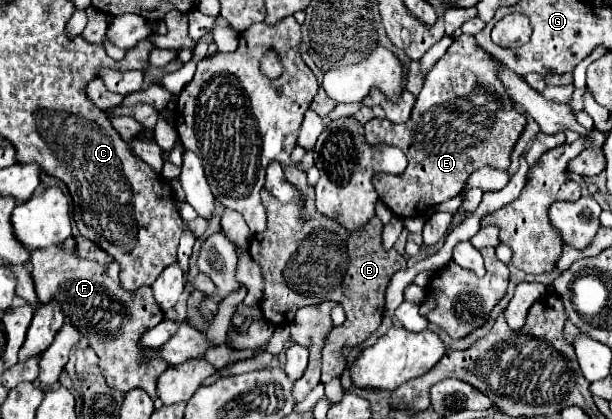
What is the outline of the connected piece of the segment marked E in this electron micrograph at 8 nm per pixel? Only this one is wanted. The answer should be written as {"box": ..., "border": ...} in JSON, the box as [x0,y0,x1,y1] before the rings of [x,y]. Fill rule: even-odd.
{"box":[365,35,527,219],"border":[[[459,35],[427,73],[407,127],[389,119],[371,119],[365,123],[367,143],[399,147],[409,161],[403,175],[375,175],[373,179],[379,199],[395,215],[405,219],[423,217],[427,207],[457,197],[473,171],[485,165],[493,169],[507,169],[511,165],[511,151],[527,119],[515,111],[497,75],[499,61],[487,55],[471,35]]]}

